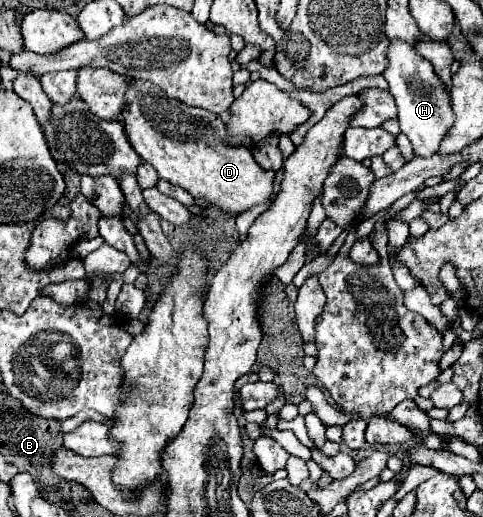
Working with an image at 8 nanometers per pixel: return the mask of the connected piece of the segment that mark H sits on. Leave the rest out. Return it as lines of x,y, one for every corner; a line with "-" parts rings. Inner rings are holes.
393,41
389,45
389,67
383,71
383,77
389,83
389,91
397,101
399,107
399,125
401,131
407,135
417,135
411,137
413,143
413,151
421,157
429,157
437,153
437,147
441,143
441,135
445,135
445,131
449,129
449,123
453,123
453,115
451,115
451,105
449,105
449,95
447,91
441,87
441,81
437,79
433,65
421,57
413,47
409,47
409,43
403,41
-
427,131
435,131
433,135
433,143
429,147
415,147
421,141
421,133

